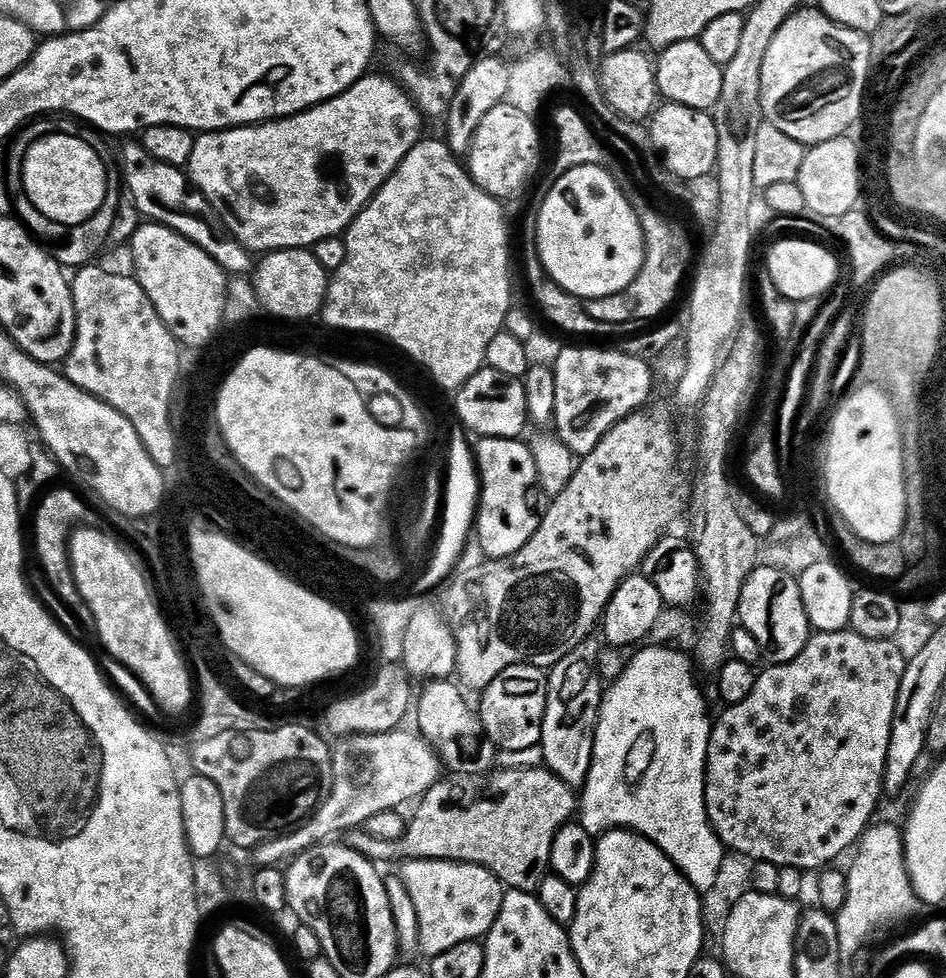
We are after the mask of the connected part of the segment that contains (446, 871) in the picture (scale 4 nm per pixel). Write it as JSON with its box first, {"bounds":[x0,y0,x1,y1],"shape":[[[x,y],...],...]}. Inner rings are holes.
{"bounds":[398,858,506,958],"shape":[[[408,858],[403,862],[405,863],[404,869],[399,869],[398,875],[404,881],[410,898],[414,898],[414,910],[420,927],[419,951],[425,952],[425,957],[431,958],[442,954],[446,950],[450,950],[450,946],[458,946],[462,942],[487,937],[488,931],[492,929],[502,910],[506,891],[505,885],[496,879],[495,874],[482,866],[459,864],[453,860],[413,860]]]}

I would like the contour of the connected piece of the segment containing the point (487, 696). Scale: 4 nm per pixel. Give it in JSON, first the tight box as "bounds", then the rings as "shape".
{"bounds":[478,664,548,753],"shape":[[[510,664],[497,671],[494,682],[479,697],[478,713],[484,725],[484,735],[501,753],[528,752],[542,738],[542,722],[546,714],[548,678],[545,669],[535,664]]]}

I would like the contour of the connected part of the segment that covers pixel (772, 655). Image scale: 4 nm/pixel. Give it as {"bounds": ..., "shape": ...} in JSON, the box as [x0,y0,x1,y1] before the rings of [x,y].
{"bounds":[738,566,814,665],"shape":[[[761,566],[753,570],[742,586],[738,620],[746,630],[750,630],[754,642],[758,642],[763,659],[768,660],[769,665],[785,664],[798,658],[814,632],[802,602],[799,579],[781,570]]]}

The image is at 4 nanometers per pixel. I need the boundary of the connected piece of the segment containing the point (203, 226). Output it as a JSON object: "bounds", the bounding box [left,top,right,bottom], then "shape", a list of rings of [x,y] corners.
{"bounds":[120,142,254,278],"shape":[[[138,142],[123,146],[120,164],[125,189],[133,195],[141,217],[153,223],[164,224],[167,228],[182,234],[188,241],[194,242],[200,249],[206,250],[222,266],[229,277],[236,278],[236,276],[244,274],[248,276],[253,273],[254,258],[249,249],[241,246],[233,237],[225,236],[226,238],[221,239],[216,236],[213,228],[206,221],[200,220],[185,206],[188,202],[190,182],[183,169],[166,166],[165,163],[158,162],[157,159],[147,154],[145,148]]]}

